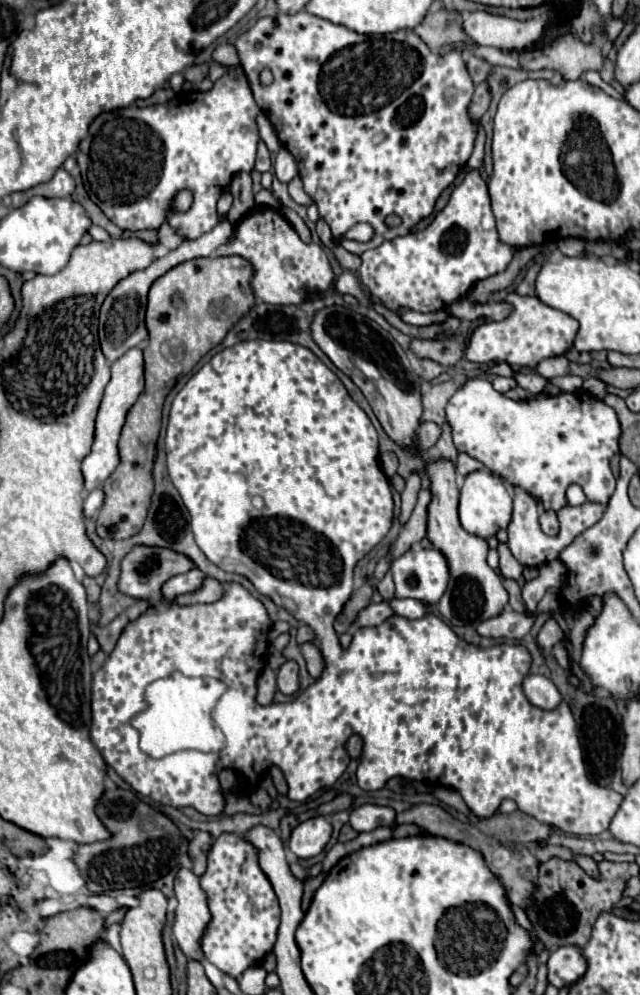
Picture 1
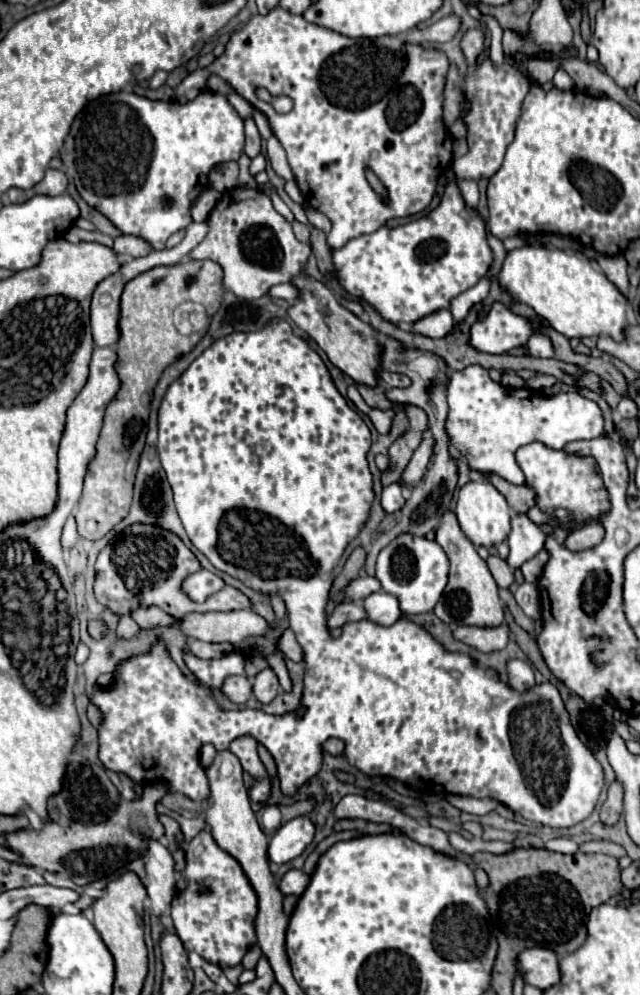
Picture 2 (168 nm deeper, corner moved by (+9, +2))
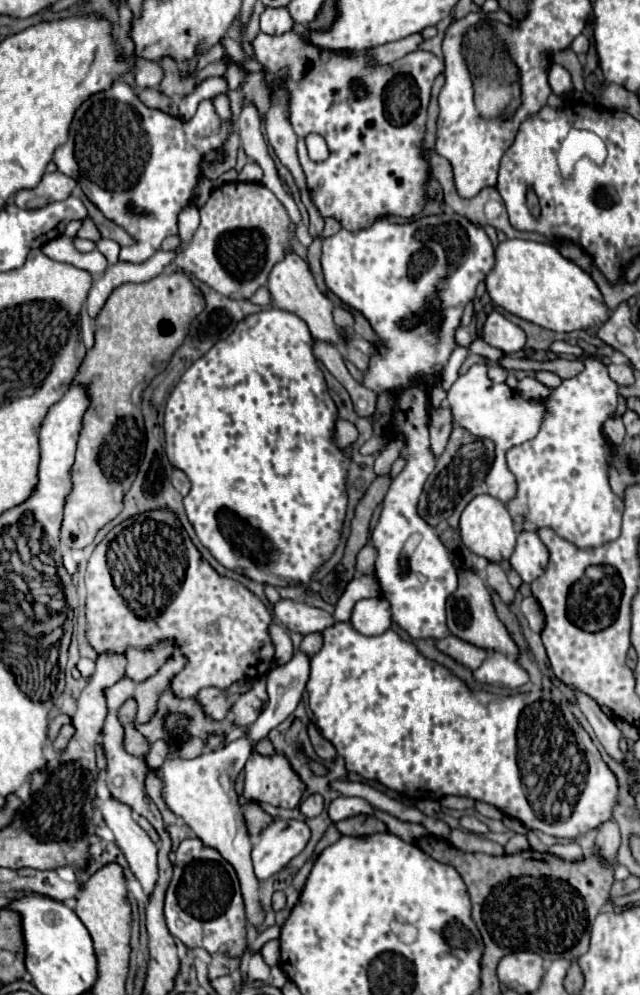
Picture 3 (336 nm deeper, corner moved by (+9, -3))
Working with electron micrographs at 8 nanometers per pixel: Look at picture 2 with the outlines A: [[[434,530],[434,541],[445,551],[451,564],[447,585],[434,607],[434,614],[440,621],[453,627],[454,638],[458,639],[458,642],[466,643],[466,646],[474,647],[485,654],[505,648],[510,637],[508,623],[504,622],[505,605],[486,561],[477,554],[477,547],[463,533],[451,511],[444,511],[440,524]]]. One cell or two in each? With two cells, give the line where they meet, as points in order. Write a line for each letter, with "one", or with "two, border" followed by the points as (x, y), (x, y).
A: two, border (503, 622), (494, 626), (461, 624), (453, 627)

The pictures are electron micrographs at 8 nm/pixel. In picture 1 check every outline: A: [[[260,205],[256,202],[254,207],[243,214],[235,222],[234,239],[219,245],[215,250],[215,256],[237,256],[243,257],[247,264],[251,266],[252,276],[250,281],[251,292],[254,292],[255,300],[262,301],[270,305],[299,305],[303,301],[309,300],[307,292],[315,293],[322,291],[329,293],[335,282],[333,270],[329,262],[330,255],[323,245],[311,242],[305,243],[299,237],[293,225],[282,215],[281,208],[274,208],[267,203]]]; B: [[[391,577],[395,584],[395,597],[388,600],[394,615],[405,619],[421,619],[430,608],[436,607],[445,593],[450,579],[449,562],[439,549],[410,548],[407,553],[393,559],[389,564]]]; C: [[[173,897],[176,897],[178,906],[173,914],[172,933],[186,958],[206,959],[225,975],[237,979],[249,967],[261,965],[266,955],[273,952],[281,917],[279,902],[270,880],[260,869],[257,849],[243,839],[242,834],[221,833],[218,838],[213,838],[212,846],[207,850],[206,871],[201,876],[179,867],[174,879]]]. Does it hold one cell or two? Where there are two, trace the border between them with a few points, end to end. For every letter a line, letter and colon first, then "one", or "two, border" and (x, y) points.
A: one
B: two, border (395, 596), (410, 597), (430, 607)
C: two, border (199, 876), (198, 883), (210, 915), (198, 940), (198, 947), (204, 958)

